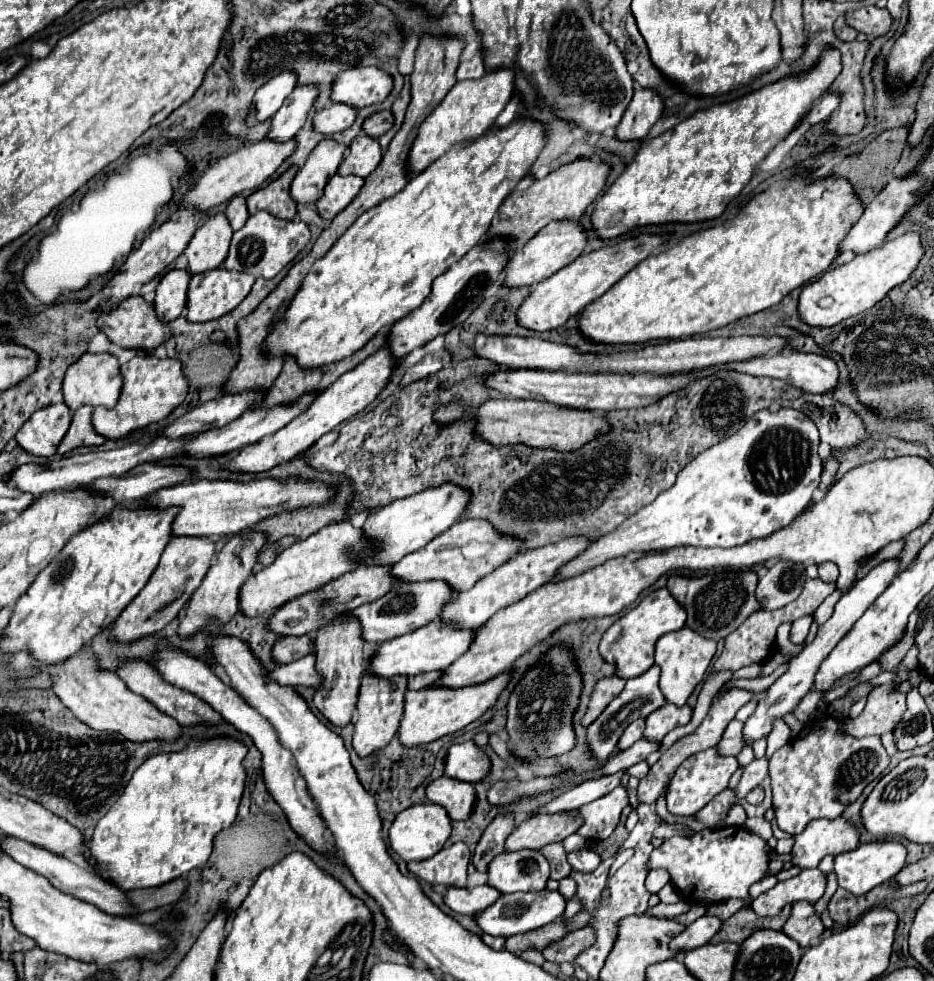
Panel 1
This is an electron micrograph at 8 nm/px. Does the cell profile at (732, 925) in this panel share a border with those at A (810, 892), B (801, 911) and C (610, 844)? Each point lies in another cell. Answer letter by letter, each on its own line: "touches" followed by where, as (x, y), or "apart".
A: touches (767, 916)
B: touches (788, 917)
C: apart

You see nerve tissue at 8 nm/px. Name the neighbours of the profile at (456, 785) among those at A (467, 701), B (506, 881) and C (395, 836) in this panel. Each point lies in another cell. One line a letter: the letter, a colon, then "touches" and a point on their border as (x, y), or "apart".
A: apart
B: apart
C: touches (442, 807)

